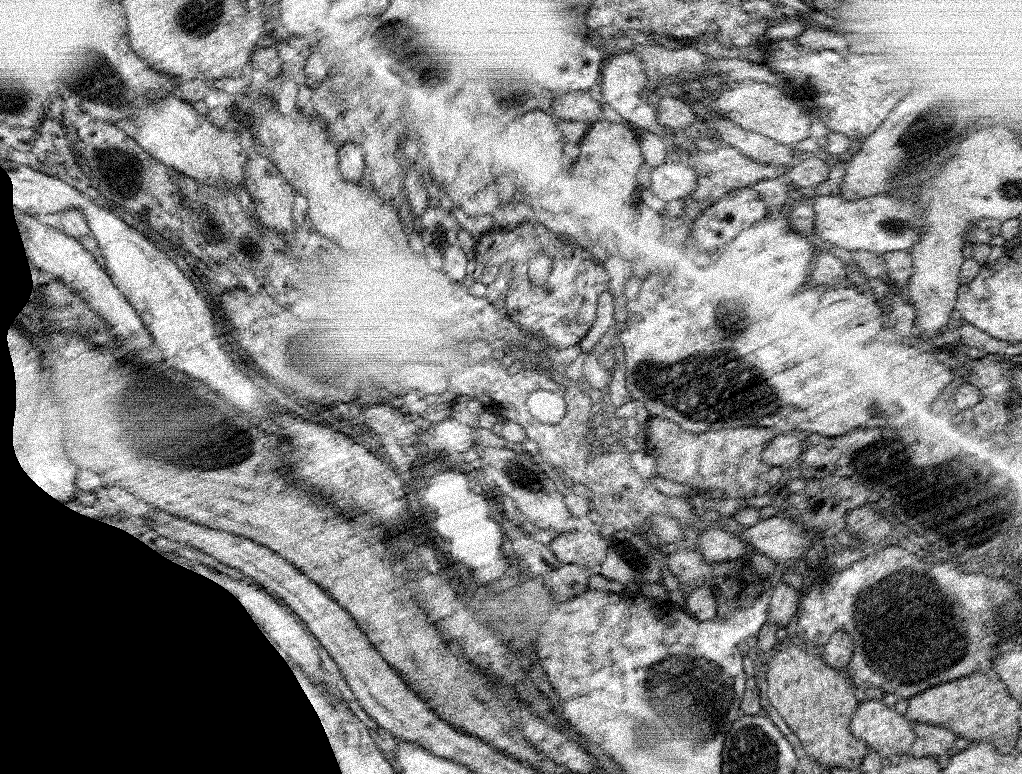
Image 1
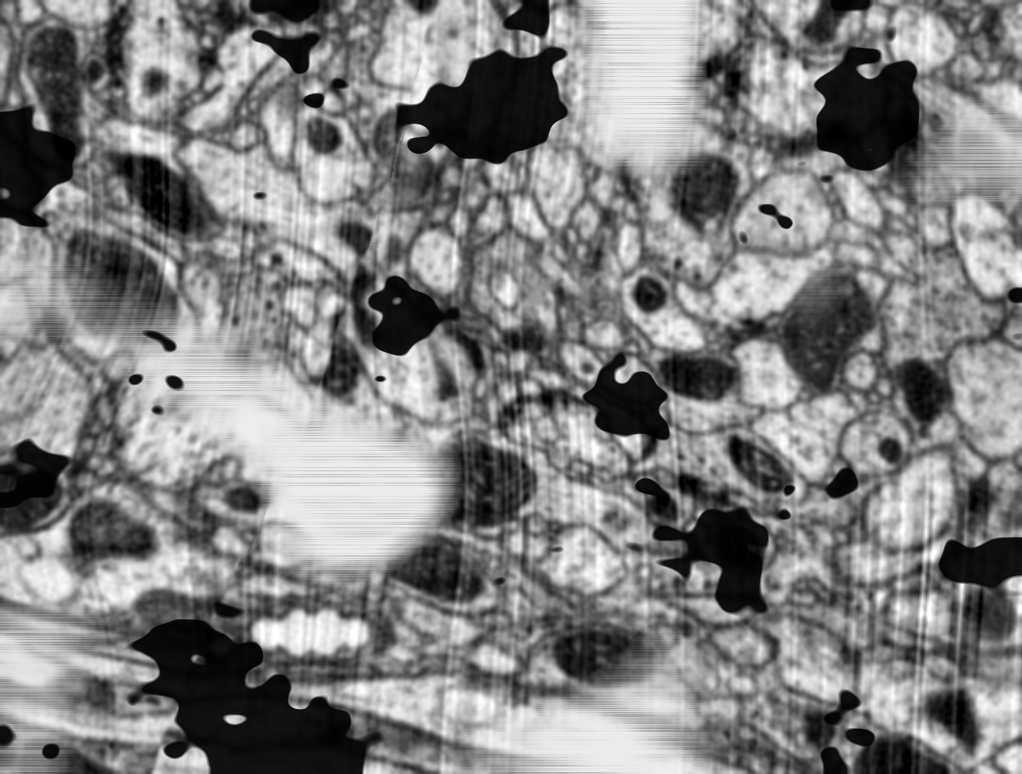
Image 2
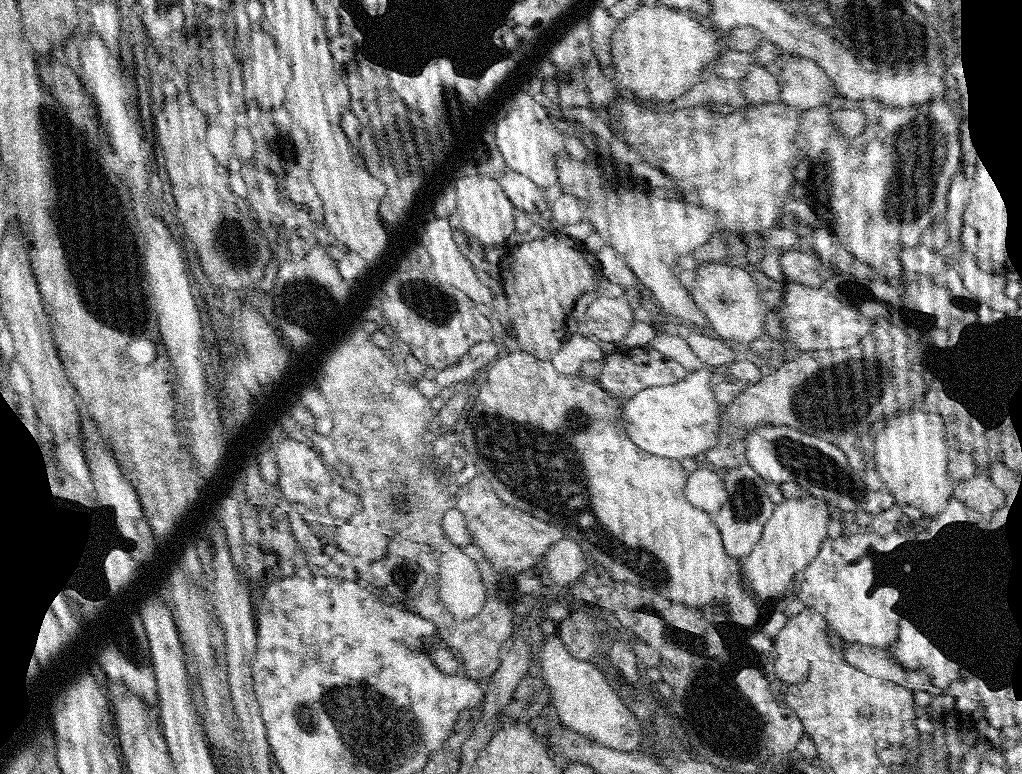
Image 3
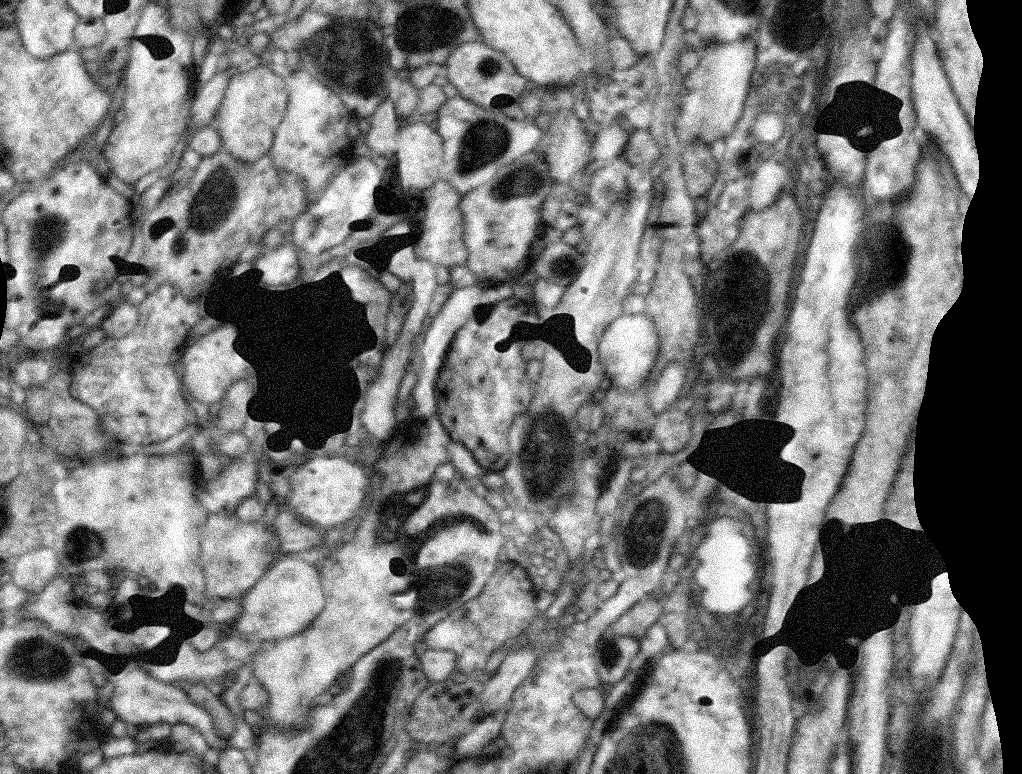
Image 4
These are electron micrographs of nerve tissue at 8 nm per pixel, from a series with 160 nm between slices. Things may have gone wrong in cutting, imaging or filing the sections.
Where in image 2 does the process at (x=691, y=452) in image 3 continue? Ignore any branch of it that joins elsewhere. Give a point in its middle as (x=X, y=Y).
(x=434, y=259)

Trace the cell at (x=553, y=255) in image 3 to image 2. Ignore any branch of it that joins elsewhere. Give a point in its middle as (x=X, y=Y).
(x=603, y=335)

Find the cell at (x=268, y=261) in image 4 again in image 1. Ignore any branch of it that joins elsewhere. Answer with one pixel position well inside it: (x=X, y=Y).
(x=623, y=76)

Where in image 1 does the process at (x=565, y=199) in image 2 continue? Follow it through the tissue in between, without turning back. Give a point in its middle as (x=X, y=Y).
(x=766, y=111)

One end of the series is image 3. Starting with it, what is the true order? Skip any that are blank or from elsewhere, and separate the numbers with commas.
3, 1, 4, 2

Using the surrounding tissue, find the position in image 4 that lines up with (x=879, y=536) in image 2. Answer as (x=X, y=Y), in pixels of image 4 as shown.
(x=583, y=84)

